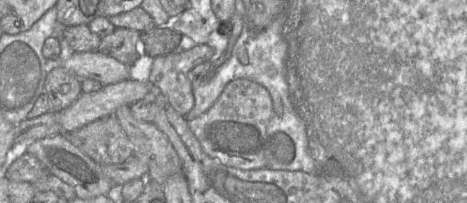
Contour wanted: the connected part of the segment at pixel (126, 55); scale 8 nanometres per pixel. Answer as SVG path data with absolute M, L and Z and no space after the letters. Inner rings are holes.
M115 28L112 34L101 38L97 51L132 67L141 55L141 35L135 30Z

